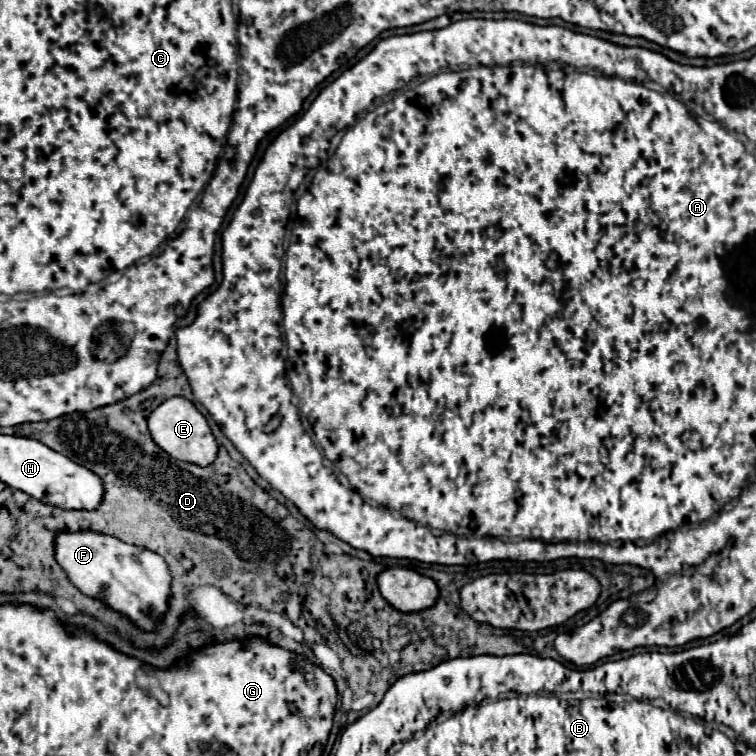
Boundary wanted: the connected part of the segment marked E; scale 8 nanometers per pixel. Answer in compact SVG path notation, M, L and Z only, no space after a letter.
M170 397L160 403L148 415L148 429L158 447L162 447L170 457L196 465L210 465L216 459L218 443L208 427L206 417L184 397Z

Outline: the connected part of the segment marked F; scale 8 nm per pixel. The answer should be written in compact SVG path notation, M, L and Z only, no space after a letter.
M66 529L66 531L58 531L54 537L54 559L66 571L68 579L84 595L100 597L104 603L118 609L120 613L124 613L126 617L130 617L136 625L140 625L144 629L154 629L158 615L162 615L166 611L168 587L170 587L168 565L160 555L156 555L144 547L128 545L112 535L104 535L104 533L96 533L96 531L68 531Z

